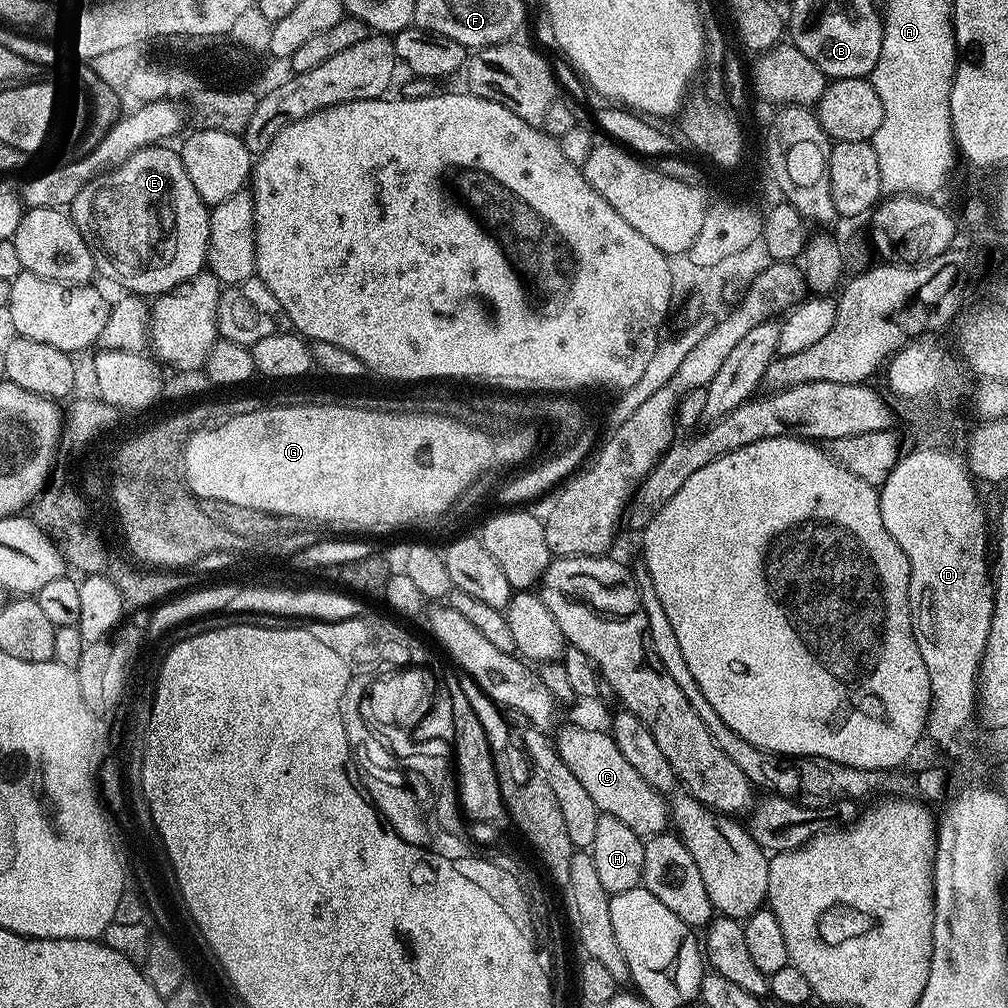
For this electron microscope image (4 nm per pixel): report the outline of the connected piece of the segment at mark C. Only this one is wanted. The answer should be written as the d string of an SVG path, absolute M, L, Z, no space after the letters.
M564 724L554 732L554 743L562 762L566 762L590 798L594 798L601 814L618 818L618 822L630 826L630 830L641 838L663 833L669 827L670 808L665 797L650 787L630 762L626 762L622 750L618 750L614 738L607 731L583 728L580 724Z

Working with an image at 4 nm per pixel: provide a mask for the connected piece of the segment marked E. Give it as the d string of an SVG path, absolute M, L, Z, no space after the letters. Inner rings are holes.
M153 146L151 148L139 148L132 156L128 156L115 165L111 170L105 170L92 179L84 189L74 198L70 206L70 215L73 224L82 234L82 238L88 244L88 249L92 251L92 258L96 261L99 275L104 275L106 279L113 280L116 284L124 287L123 291L128 294L135 294L141 298L155 298L163 296L177 288L181 284L187 284L189 280L205 271L208 259L208 239L210 238L210 222L208 214L209 205L204 203L204 199L194 190L194 182L190 180L190 174L186 174L186 166L182 162L179 151L172 146Z

